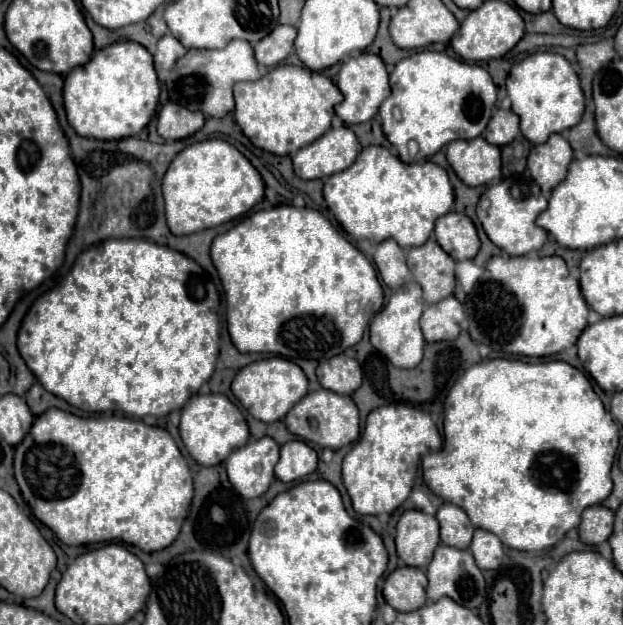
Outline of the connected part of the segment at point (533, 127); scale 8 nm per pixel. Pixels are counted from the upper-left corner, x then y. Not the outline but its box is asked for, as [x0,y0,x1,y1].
[506,51,584,144]

